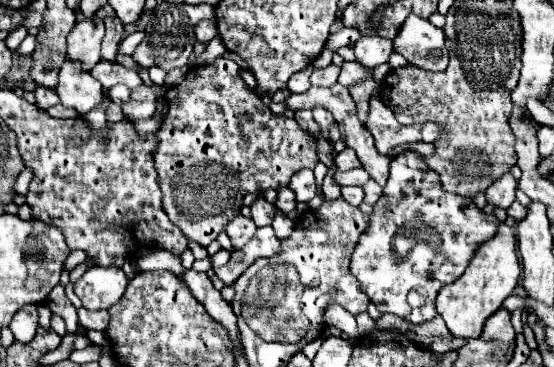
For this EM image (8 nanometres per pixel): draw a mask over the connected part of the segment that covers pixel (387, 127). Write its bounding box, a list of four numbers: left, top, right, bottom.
[364,98,440,154]

